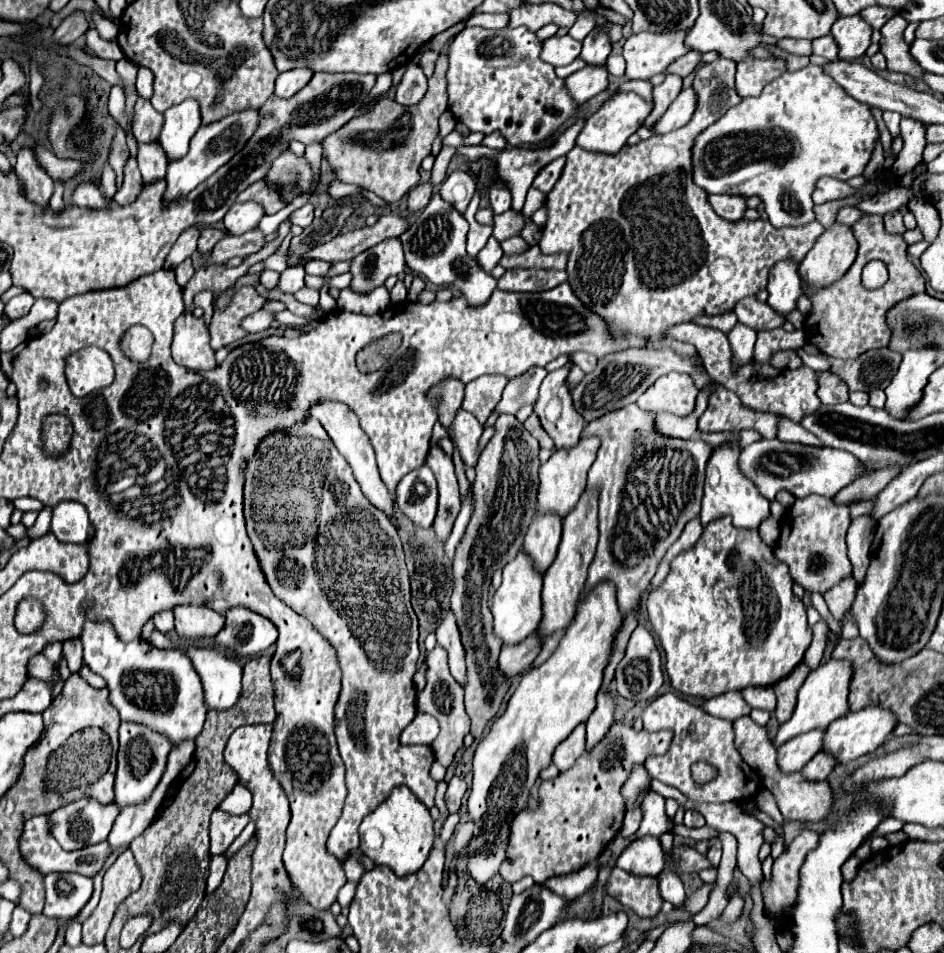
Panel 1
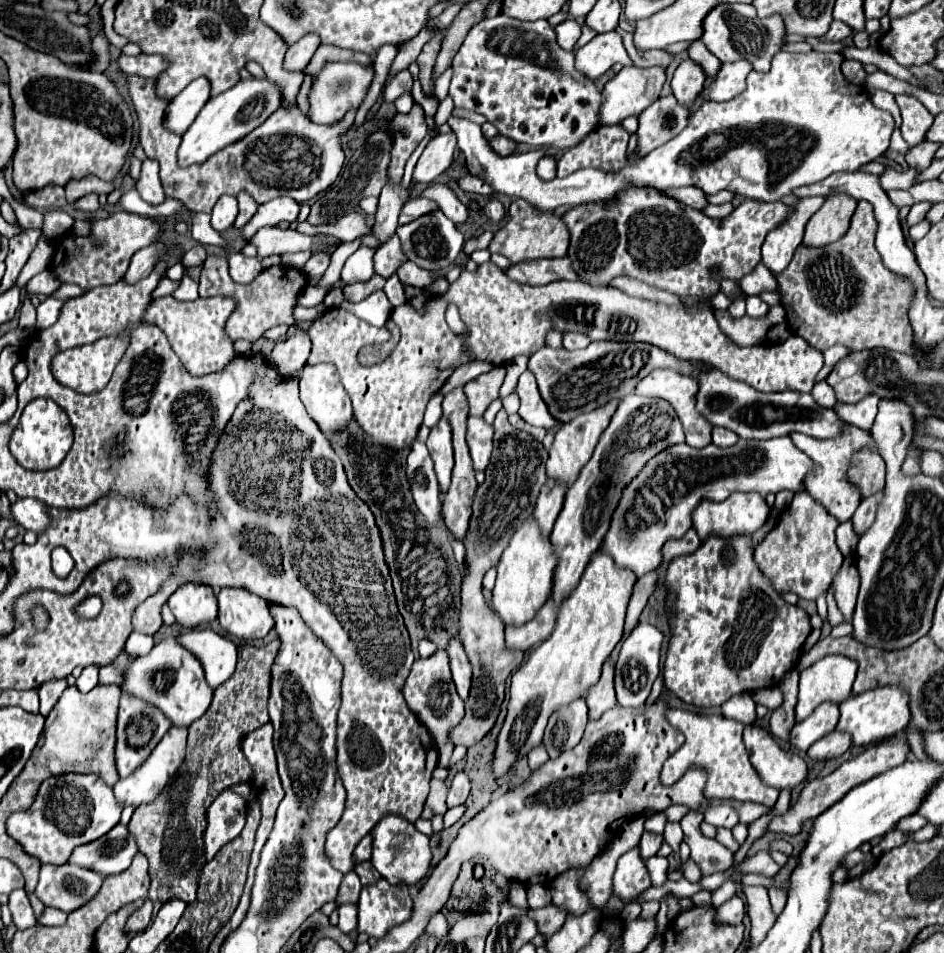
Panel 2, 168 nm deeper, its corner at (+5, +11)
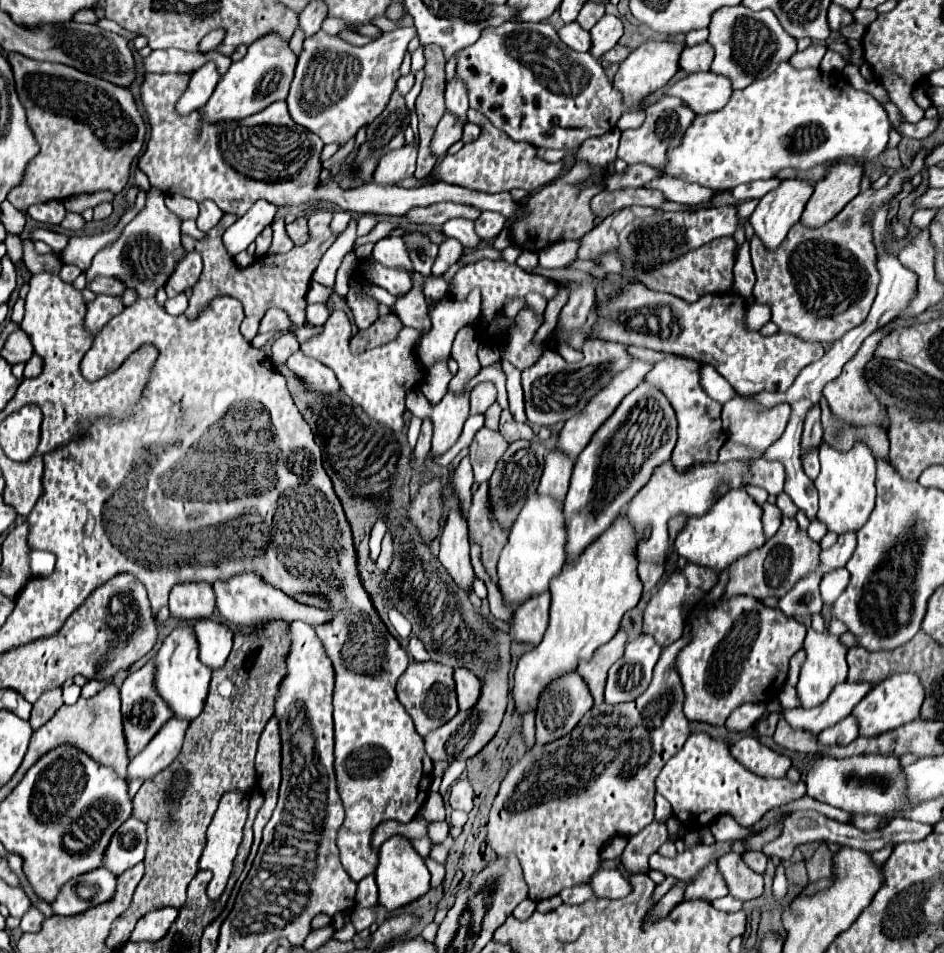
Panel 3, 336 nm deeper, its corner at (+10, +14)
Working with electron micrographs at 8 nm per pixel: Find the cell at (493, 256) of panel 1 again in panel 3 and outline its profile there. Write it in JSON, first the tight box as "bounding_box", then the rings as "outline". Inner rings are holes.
{"bounding_box":[432,238,462,276],"outline":[[[448,238],[442,246],[440,246],[440,252],[436,256],[436,262],[432,266],[432,274],[434,276],[440,276],[444,274],[452,264],[456,264],[456,260],[462,256],[462,244],[454,238]]]}

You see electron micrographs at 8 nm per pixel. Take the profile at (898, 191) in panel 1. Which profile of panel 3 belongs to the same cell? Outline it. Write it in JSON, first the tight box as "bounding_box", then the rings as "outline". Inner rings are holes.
{"bounding_box":[750,180,814,250],"outline":[[[784,180],[776,190],[768,192],[760,200],[758,208],[750,216],[750,226],[754,228],[754,234],[762,240],[762,244],[768,250],[776,250],[786,240],[786,234],[790,232],[790,226],[794,226],[794,222],[800,220],[802,210],[806,208],[806,202],[812,196],[812,190],[814,190],[814,184],[808,182],[808,180]]]}

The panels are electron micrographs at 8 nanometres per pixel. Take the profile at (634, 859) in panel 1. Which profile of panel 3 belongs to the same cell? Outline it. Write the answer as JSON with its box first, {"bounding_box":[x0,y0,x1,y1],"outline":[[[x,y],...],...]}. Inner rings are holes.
{"bounding_box":[592,868,630,898],"outline":[[[610,868],[592,876],[592,888],[596,898],[624,898],[630,894],[630,880],[618,868]]]}

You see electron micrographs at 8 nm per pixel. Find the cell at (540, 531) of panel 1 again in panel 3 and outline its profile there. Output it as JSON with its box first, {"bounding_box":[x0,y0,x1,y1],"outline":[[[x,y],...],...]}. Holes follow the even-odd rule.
{"bounding_box":[538,452,574,502],"outline":[[[550,452],[546,456],[544,474],[542,474],[542,480],[538,486],[538,494],[550,496],[558,502],[564,502],[566,490],[570,484],[570,476],[572,476],[572,468],[574,468],[574,460],[570,460],[566,454]]]}

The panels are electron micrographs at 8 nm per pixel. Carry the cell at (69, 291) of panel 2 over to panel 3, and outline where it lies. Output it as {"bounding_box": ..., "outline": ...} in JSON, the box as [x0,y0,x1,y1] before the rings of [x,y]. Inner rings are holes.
{"bounding_box":[84,186,184,298],"outline":[[[150,186],[150,190],[146,192],[146,206],[124,228],[114,244],[106,246],[94,256],[92,266],[84,274],[88,282],[98,276],[116,276],[128,288],[136,288],[140,298],[150,298],[160,286],[166,284],[168,276],[182,256],[184,248],[180,244],[180,220],[166,208],[164,194],[158,188]]]}

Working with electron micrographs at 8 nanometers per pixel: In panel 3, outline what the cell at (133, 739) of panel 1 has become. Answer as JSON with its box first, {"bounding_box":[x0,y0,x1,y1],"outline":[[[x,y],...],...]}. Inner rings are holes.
{"bounding_box":[120,664,172,758],"outline":[[[144,664],[140,670],[132,672],[120,686],[120,698],[122,698],[122,722],[124,722],[124,736],[126,736],[126,748],[128,758],[134,758],[144,746],[154,738],[154,734],[172,718],[170,708],[166,702],[156,694],[152,686],[152,666]]]}

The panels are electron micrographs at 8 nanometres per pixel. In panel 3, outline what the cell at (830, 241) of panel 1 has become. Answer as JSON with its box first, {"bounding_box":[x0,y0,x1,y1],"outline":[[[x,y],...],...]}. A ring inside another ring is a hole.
{"bounding_box":[800,160,862,228],"outline":[[[854,160],[834,164],[826,176],[816,182],[814,194],[804,208],[800,222],[810,228],[830,222],[830,218],[834,218],[834,214],[838,214],[838,210],[860,192],[858,184],[862,174],[862,164],[856,164]]]}

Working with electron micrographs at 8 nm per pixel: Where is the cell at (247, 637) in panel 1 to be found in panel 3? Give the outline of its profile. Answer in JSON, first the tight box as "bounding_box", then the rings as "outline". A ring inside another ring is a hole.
{"bounding_box":[212,574,330,628],"outline":[[[238,574],[226,582],[214,582],[212,584],[214,592],[216,592],[216,608],[220,612],[220,616],[230,624],[230,626],[246,626],[246,628],[256,628],[262,624],[270,624],[272,620],[302,620],[310,626],[326,622],[330,618],[328,612],[308,606],[308,604],[300,604],[296,600],[292,600],[290,596],[286,596],[282,590],[266,584],[262,578],[258,578],[256,574]]]}

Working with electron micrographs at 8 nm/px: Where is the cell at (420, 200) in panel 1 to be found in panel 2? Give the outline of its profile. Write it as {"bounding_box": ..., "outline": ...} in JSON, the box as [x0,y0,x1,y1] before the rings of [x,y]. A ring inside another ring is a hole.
{"bounding_box":[413,131,457,183],"outline":[[[453,131],[433,137],[417,161],[413,181],[431,183],[441,173],[445,173],[453,161],[455,147],[457,147],[457,139],[455,139]]]}

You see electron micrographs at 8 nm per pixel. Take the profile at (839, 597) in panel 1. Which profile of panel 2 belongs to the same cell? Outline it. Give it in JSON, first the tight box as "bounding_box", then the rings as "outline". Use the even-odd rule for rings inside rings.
{"bounding_box":[827,591,845,627],"outline":[[[827,591],[827,605],[829,605],[829,623],[835,627],[835,625],[841,625],[845,619],[843,619],[843,615],[841,615],[841,611],[837,609],[837,605],[835,605],[835,601],[833,601],[833,593],[831,591]]]}

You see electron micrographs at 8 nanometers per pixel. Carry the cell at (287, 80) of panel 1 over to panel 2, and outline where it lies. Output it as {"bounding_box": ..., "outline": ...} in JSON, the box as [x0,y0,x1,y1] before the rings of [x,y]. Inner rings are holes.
{"bounding_box":[287,33,321,71],"outline":[[[307,33],[305,37],[301,37],[297,43],[291,45],[291,49],[287,51],[287,69],[291,71],[303,71],[311,57],[315,55],[315,49],[321,45],[321,39],[317,33]]]}

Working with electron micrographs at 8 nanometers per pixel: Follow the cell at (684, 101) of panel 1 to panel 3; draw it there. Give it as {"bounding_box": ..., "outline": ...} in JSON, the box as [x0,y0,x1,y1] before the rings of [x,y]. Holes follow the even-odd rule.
{"bounding_box":[680,42,712,74],"outline":[[[708,42],[692,46],[692,48],[684,48],[680,54],[680,68],[686,74],[698,74],[698,72],[708,72],[710,70],[710,62],[712,62],[712,48]]]}

